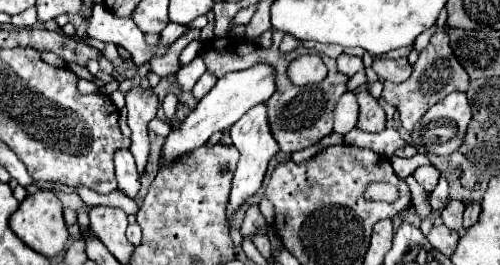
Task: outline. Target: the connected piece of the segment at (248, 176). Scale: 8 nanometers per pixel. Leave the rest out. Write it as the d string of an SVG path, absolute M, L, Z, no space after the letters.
M255 105L253 109L249 109L231 129L229 129L229 135L231 135L231 141L233 145L239 149L241 153L241 159L239 159L239 165L237 165L237 171L235 171L235 177L233 177L233 187L231 187L231 193L229 193L229 201L227 201L227 223L231 225L233 217L235 217L235 211L239 207L243 207L257 191L259 187L263 185L263 177L265 177L265 171L267 171L267 165L271 161L271 157L279 151L275 141L273 141L273 135L269 133L269 123L265 121L265 105Z

